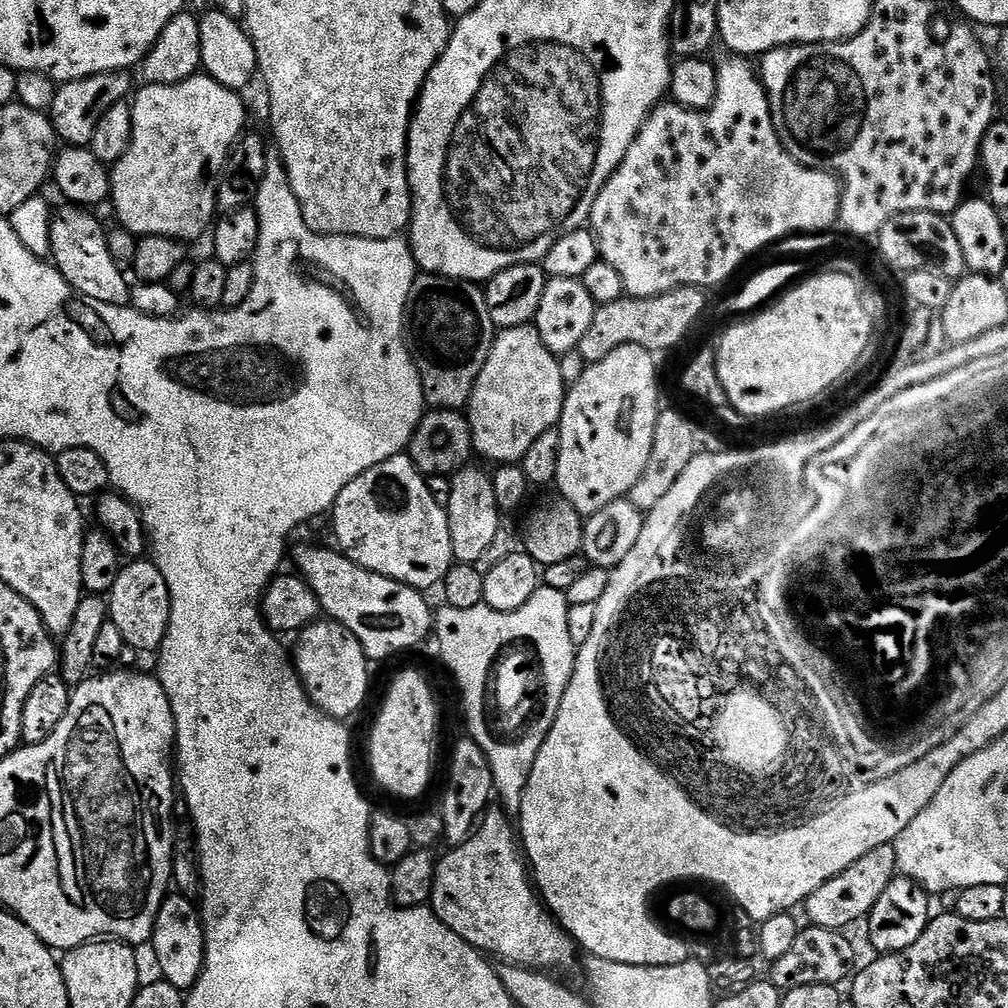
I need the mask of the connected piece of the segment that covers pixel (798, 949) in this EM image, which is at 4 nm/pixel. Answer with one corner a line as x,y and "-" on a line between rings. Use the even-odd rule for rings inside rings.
801,927
798,939
792,944
788,953
771,961
770,979
774,987
785,993
802,986
843,985
843,980
847,981
857,967
856,952
852,949
851,942
844,936
847,935
835,928

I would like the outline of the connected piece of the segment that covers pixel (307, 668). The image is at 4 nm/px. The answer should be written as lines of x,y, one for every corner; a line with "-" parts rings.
321,618
309,624
295,637
294,667
308,696
327,716
348,718
368,700
368,667
370,661
362,642
354,638
346,626
331,618

